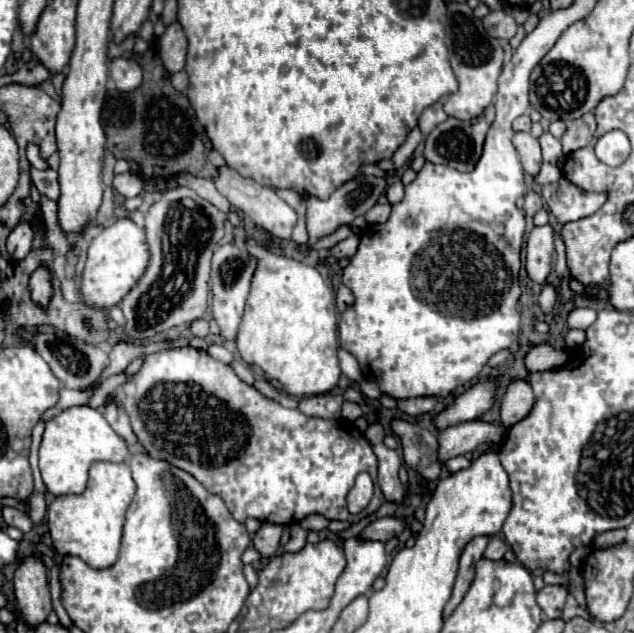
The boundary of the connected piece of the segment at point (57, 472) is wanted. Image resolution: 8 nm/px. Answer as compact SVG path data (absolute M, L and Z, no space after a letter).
M83 405L83 407L69 407L45 423L39 447L39 469L47 491L53 493L55 497L69 493L79 495L87 485L87 473L95 461L123 463L127 461L127 457L129 449L125 439L117 437L117 433L105 421L101 409Z

